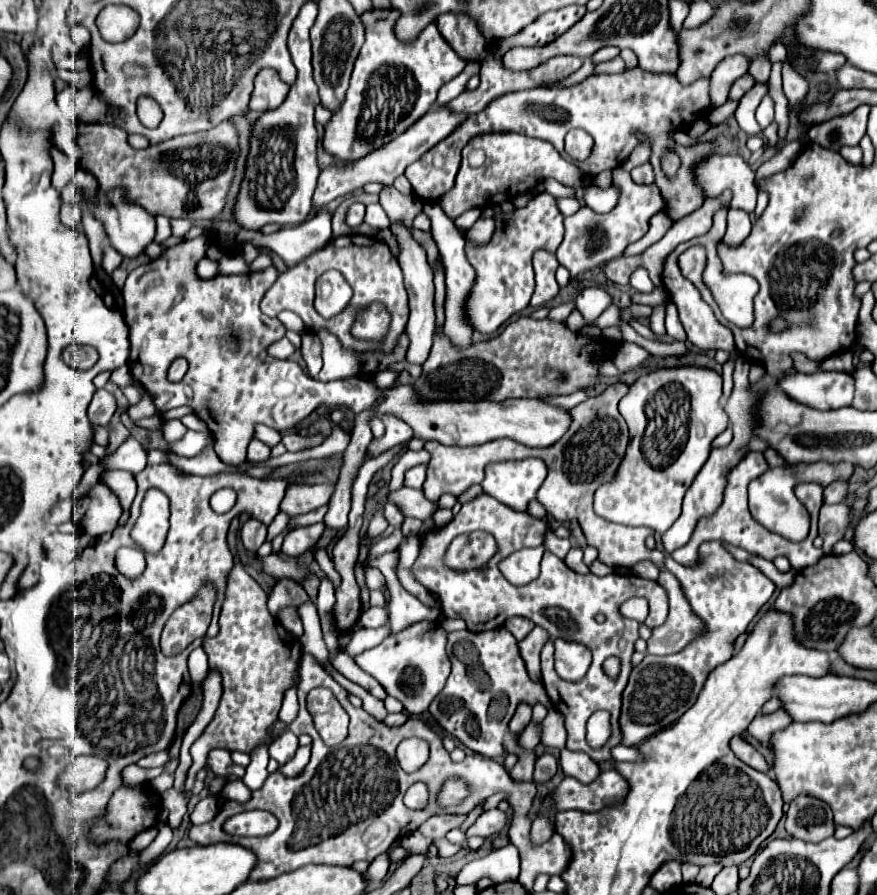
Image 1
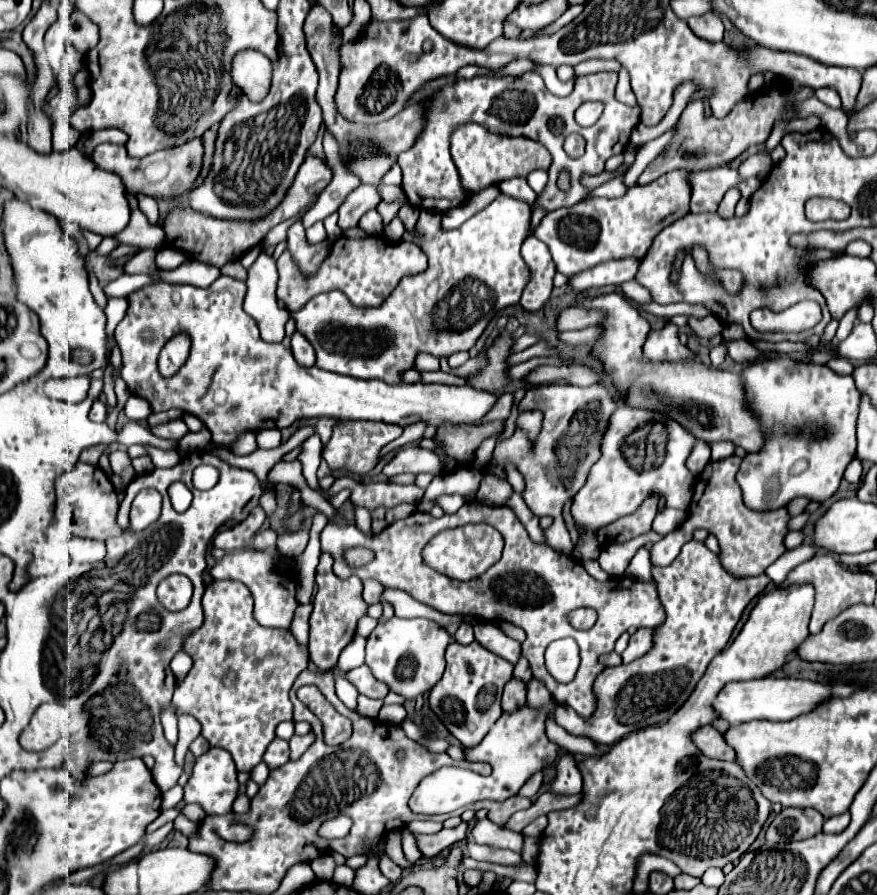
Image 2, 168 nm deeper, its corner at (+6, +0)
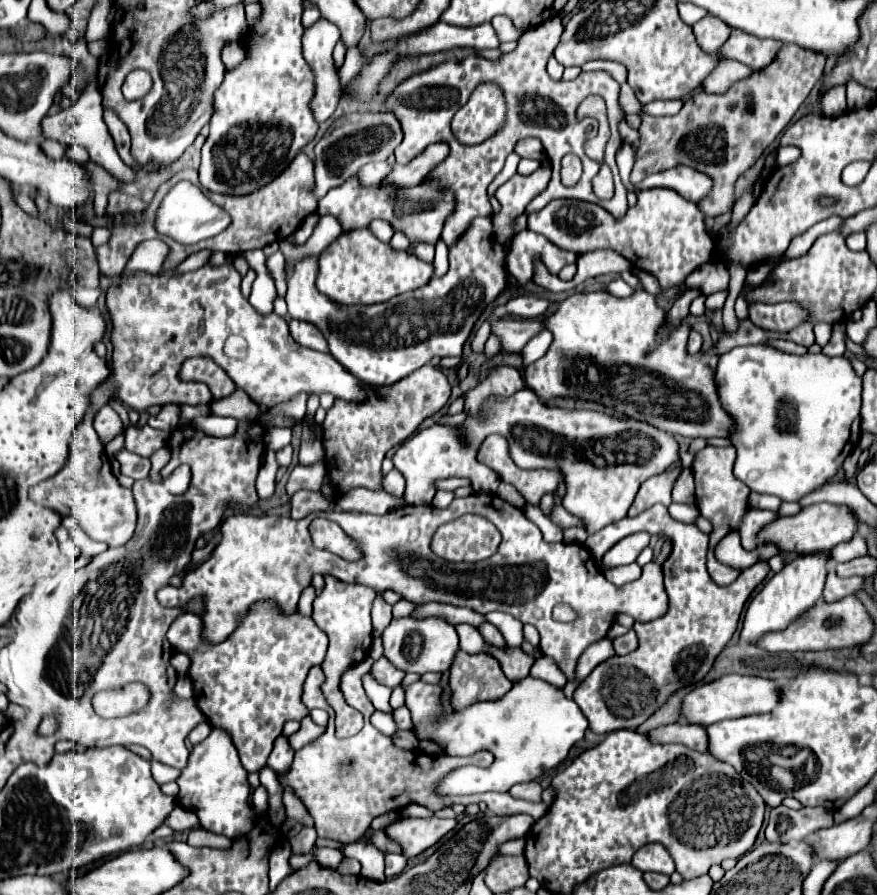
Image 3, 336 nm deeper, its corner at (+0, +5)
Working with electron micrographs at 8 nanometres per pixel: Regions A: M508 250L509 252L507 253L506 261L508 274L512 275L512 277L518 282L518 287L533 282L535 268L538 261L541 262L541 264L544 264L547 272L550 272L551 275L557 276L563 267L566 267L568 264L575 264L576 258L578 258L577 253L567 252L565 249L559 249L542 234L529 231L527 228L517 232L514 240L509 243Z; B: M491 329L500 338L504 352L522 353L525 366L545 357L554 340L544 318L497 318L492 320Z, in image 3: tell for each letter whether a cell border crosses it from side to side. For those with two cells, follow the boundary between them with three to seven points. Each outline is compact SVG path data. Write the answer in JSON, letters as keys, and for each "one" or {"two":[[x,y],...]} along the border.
{"A":"one","B":{"two":[[546,330],[542,330],[528,340],[521,351]]}}

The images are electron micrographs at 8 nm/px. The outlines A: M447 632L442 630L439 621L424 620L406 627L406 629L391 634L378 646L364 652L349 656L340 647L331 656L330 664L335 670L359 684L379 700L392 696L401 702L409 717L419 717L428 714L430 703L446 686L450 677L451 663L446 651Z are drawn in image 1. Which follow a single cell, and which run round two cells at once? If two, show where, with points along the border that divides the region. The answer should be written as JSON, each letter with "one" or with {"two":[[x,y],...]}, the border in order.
{"A":{"two":[[353,657],[352,660],[367,672],[389,695]]}}

